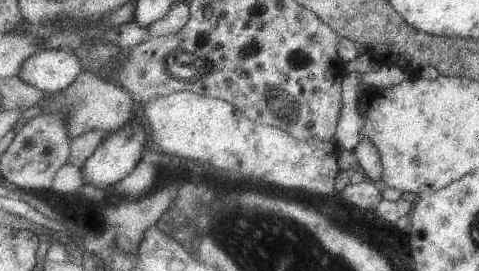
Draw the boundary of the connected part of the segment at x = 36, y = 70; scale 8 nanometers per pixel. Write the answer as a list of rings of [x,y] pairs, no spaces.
[[[41,49],[29,57],[19,76],[44,90],[56,93],[71,86],[84,68],[76,54],[67,49]]]

